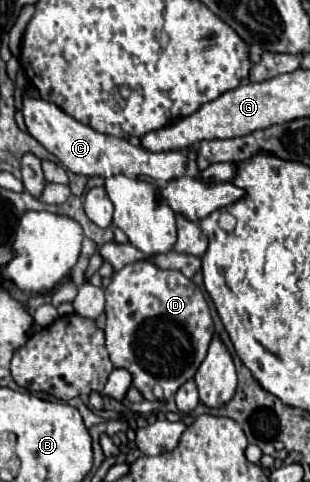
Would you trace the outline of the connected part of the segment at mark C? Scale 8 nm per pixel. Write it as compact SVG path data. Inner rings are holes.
M23 95L23 117L31 137L35 137L49 153L53 153L67 169L79 175L97 175L97 177L113 177L113 175L129 175L129 177L151 177L157 181L169 181L185 175L187 171L187 155L181 151L163 151L153 153L143 147L135 147L125 139L103 135L89 125L83 125L63 113L57 105L31 99Z

